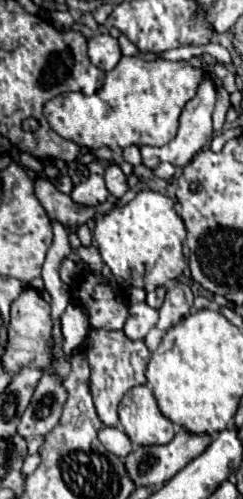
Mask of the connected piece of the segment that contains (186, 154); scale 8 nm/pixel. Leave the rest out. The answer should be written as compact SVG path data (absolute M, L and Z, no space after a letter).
M205 74L203 80L201 80L201 84L199 84L199 88L197 88L195 98L191 98L191 100L185 104L183 112L181 112L177 136L175 136L169 144L165 144L165 146L161 146L161 148L139 146L141 156L143 156L143 164L145 164L147 168L155 168L155 166L157 166L157 160L159 160L159 162L169 162L169 164L173 164L175 168L177 168L177 166L181 166L181 168L187 166L187 164L193 160L193 156L207 144L207 140L211 140L211 134L213 134L211 114L213 114L213 108L215 108L215 100L217 100L215 82L211 80L211 76Z

